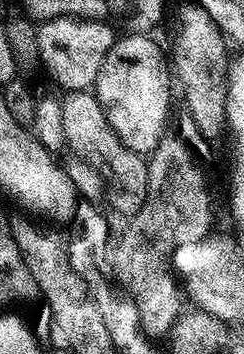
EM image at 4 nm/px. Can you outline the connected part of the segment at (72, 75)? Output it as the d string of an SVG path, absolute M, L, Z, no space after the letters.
M56 16L54 20L46 20L37 29L41 68L58 84L65 88L66 93L83 92L92 89L97 83L97 75L111 50L115 39L115 32L104 20L79 20L75 16Z

